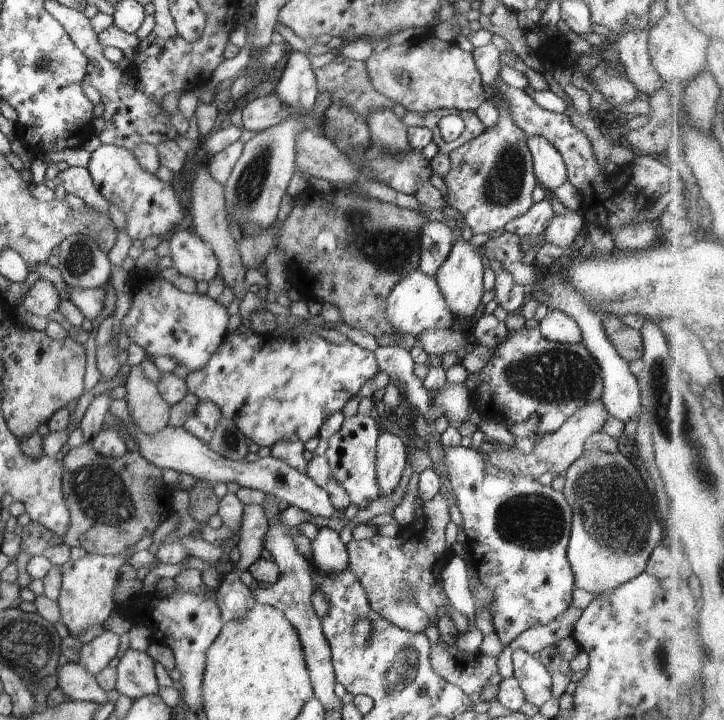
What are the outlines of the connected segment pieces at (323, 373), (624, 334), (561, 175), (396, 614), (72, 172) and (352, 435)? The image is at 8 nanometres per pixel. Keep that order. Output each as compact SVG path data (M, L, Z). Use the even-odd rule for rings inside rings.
M240 325L238 328L230 334L227 334L224 338L224 342L216 348L216 352L210 357L208 364L202 368L200 372L188 373L183 379L186 381L188 390L192 394L196 394L199 400L209 400L212 401L218 408L220 408L221 413L226 418L230 418L234 424L238 427L238 430L244 434L245 438L250 438L253 440L254 444L258 446L274 446L274 444L282 443L283 441L291 440L302 440L302 444L308 442L312 438L319 436L320 427L322 423L330 414L334 412L340 412L344 408L344 404L350 400L353 396L356 396L357 392L364 386L367 380L370 380L378 374L378 364L376 364L376 357L374 356L374 351L369 351L368 349L363 349L362 347L356 345L352 342L346 342L338 346L338 344L332 344L328 340L324 339L320 335L314 335L311 333L300 334L296 338L286 338L280 339L279 337L271 335L260 335L254 334L250 328L245 325Z
M605 315L604 330L618 354L629 363L642 358L644 347L639 330L626 326L620 317Z
M542 136L528 137L527 147L538 184L550 192L562 186L567 180L567 168L560 152Z
M438 492L432 500L423 501L416 498L416 518L414 522L400 529L399 533L392 537L376 534L372 538L352 539L346 545L349 556L349 568L354 572L358 582L364 588L370 608L380 614L382 618L410 632L424 633L428 624L435 624L440 618L448 613L448 596L442 588L442 568L447 564L449 557L453 555L451 548L446 544L446 524L450 522L449 504L446 496Z
M69 167L59 172L55 182L62 183L68 194L74 194L84 200L88 208L94 208L94 210L110 216L110 206L112 205L98 192L86 168Z
M360 413L344 418L342 428L328 439L328 449L325 456L334 474L335 485L340 484L350 497L351 503L359 509L370 506L380 497L380 488L376 482L376 446L380 430L374 418Z

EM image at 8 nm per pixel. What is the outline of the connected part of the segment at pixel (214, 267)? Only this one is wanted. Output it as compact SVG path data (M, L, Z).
M192 228L174 229L166 238L170 243L168 256L172 258L173 267L180 274L193 278L196 282L210 282L219 275L218 258Z

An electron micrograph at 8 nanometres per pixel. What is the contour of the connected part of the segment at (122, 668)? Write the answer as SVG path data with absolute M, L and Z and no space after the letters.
M128 649L120 658L115 689L130 700L158 694L160 690L154 673L155 660L146 652Z

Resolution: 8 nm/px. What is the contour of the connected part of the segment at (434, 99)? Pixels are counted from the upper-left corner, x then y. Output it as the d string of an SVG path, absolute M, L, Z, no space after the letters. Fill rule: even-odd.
M431 33L410 38L402 44L390 44L382 52L374 51L364 64L374 90L394 103L402 104L407 111L422 113L456 109L474 113L486 101L472 53L460 49L455 42L444 42Z

